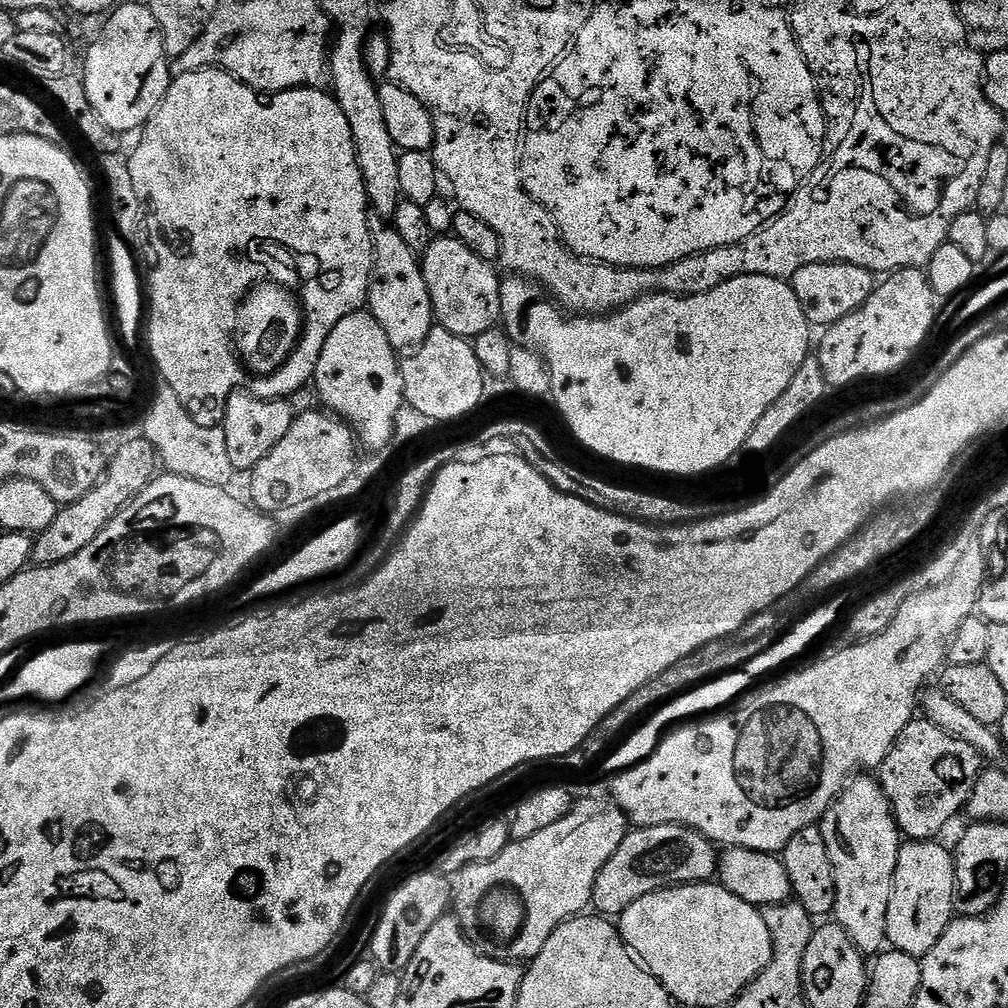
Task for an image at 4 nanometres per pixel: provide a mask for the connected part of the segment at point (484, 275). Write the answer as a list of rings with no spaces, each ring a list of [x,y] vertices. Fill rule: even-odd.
[[[444,234],[433,239],[424,253],[422,253],[422,267],[428,293],[432,299],[432,311],[439,327],[450,330],[456,336],[475,338],[481,336],[486,330],[497,327],[500,315],[500,286],[501,277],[496,277],[496,272],[491,263],[484,261],[474,254],[473,250],[457,240],[452,234]]]

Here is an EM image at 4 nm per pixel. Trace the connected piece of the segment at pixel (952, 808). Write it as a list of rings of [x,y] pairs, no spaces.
[[[914,718],[906,726],[906,730],[902,730],[902,734],[894,742],[894,746],[890,750],[890,754],[886,754],[886,758],[881,762],[878,769],[878,779],[881,788],[884,789],[886,798],[892,804],[892,817],[896,820],[896,827],[900,829],[901,833],[908,840],[931,840],[939,837],[939,832],[955,818],[959,812],[963,813],[968,807],[968,800],[972,796],[972,791],[976,785],[976,779],[980,777],[982,771],[982,757],[980,757],[974,750],[974,746],[970,746],[961,740],[955,740],[950,734],[946,734],[938,726],[934,726],[926,718]]]

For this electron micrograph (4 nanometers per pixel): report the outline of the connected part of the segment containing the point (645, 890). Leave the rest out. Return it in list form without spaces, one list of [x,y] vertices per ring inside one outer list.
[[[663,824],[653,828],[636,828],[618,846],[618,850],[602,866],[594,882],[591,907],[605,918],[619,918],[638,898],[663,888],[673,888],[679,884],[703,884],[711,881],[718,872],[718,848],[708,837],[694,828],[683,828],[680,824]]]

